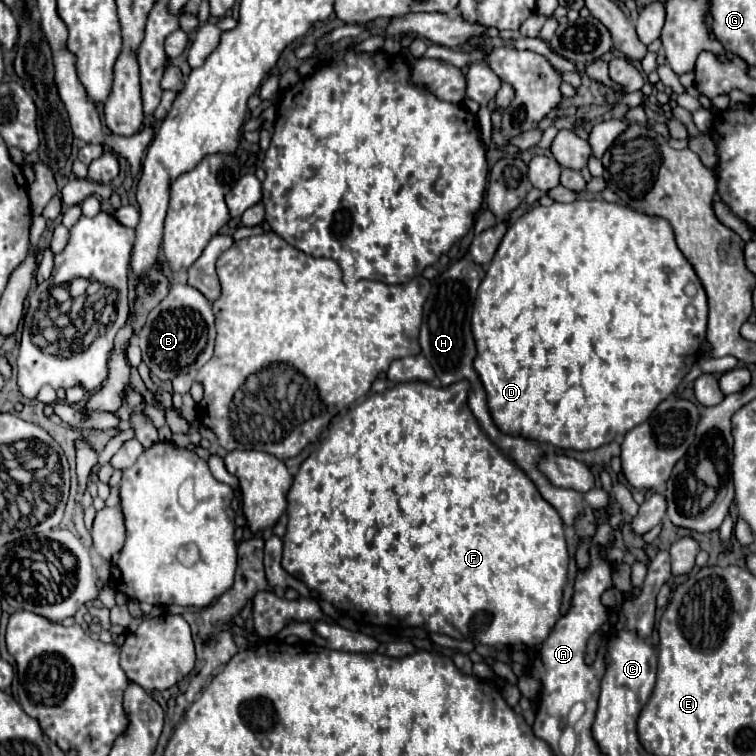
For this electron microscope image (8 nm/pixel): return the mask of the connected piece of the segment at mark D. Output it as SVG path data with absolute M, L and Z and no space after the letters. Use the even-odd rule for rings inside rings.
M577 199L573 203L553 203L551 207L535 205L523 217L519 217L513 225L509 225L495 257L487 269L485 279L479 285L479 293L473 307L473 337L477 345L475 369L483 381L487 391L487 403L495 425L509 435L523 435L529 439L537 439L539 443L551 443L561 449L597 449L617 435L625 435L635 425L643 423L655 407L665 401L681 379L689 373L691 365L697 361L697 353L701 343L705 341L707 327L707 295L705 289L695 275L691 263L679 251L675 243L673 229L667 219L657 215L645 215L639 211L631 211L631 207L607 203L603 199ZM691 283L691 295L687 295L685 287Z

